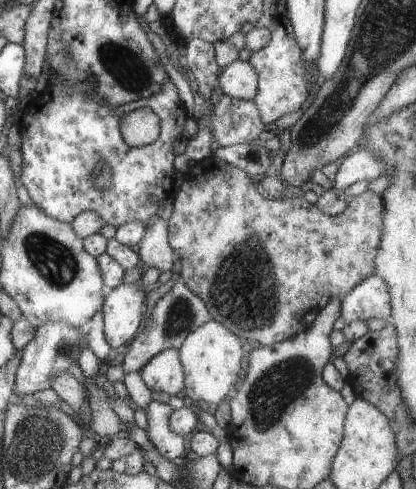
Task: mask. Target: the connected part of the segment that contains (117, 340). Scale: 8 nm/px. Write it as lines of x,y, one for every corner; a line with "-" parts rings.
140,280
120,283
109,290
101,304
103,336
109,348
122,349
133,338
140,318
145,294

